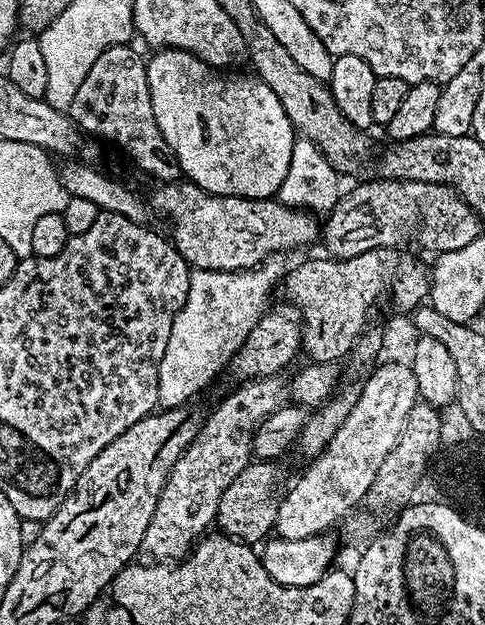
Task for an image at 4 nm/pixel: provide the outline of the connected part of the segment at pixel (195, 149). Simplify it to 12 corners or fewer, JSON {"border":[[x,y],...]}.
{"border":[[194,54],[147,57],[181,173],[275,197],[298,139],[278,94]]}

